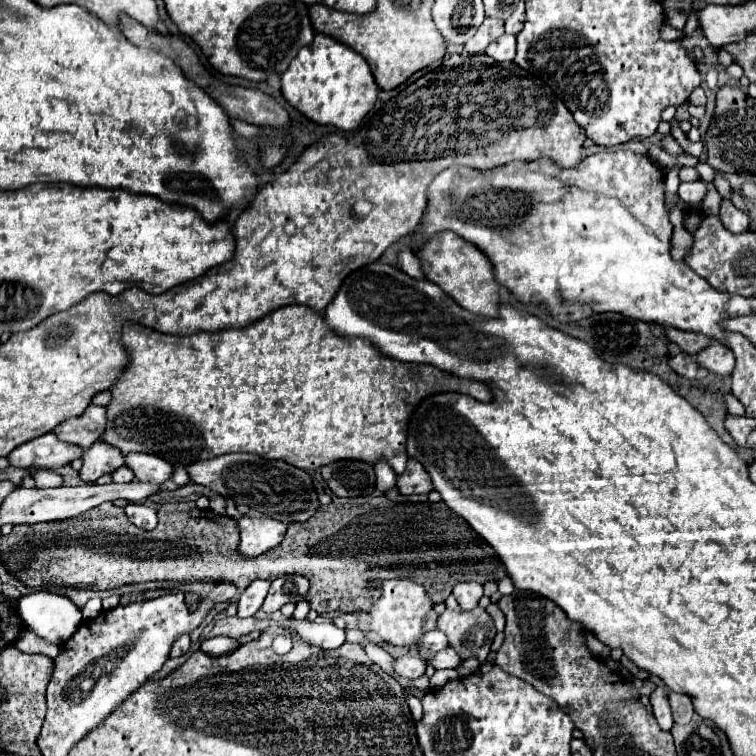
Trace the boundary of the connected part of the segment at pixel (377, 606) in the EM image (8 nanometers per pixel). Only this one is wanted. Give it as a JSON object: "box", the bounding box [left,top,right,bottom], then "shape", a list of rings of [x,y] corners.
{"box":[366,579,432,651],"shape":[[[390,579],[378,587],[382,587],[382,597],[366,613],[370,617],[370,629],[378,633],[386,643],[410,647],[410,651],[416,651],[422,637],[422,619],[432,609],[432,601],[428,599],[424,587],[408,579]]]}

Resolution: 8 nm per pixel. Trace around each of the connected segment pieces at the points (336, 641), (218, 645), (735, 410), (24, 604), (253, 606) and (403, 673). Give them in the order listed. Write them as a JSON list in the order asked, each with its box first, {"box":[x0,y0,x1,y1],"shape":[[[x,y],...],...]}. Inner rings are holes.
[{"box":[284,619,346,649],"shape":[[[288,619],[284,621],[284,625],[292,631],[296,631],[304,641],[318,645],[322,649],[336,649],[346,641],[346,633],[344,629],[334,627],[334,623],[312,623],[312,621],[296,621],[296,619]]]},{"box":[201,635,239,656],"shape":[[[220,635],[204,640],[201,644],[201,649],[209,655],[221,656],[231,653],[238,646],[239,644],[236,639],[229,636]]]},{"box":[724,393,745,416],"shape":[[[727,393],[726,395],[724,395],[724,400],[725,400],[726,407],[728,409],[729,414],[734,415],[734,416],[745,415],[744,406],[731,393]]]},{"box":[20,591,82,645],"shape":[[[36,591],[20,599],[20,617],[32,633],[60,645],[76,633],[82,623],[80,609],[64,595]]]},{"box":[238,579,270,618],"shape":[[[262,579],[254,581],[250,585],[250,589],[246,589],[238,601],[238,617],[247,618],[254,616],[260,609],[260,605],[262,605],[264,595],[268,593],[268,587],[270,587],[268,581],[262,581]]]},{"box":[392,655,426,679],"shape":[[[400,655],[392,659],[392,669],[394,673],[398,673],[400,677],[406,679],[416,679],[420,675],[424,675],[426,663],[418,657],[418,655]]]}]

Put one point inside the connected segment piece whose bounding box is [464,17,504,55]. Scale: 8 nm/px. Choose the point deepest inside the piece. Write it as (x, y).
(491, 29)

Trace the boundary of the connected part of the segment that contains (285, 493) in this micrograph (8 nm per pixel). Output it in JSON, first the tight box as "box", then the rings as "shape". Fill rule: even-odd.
{"box":[186,453,318,521],"shape":[[[226,453],[206,461],[196,461],[186,467],[190,479],[198,485],[212,489],[214,493],[232,499],[236,505],[254,507],[264,515],[290,521],[308,521],[318,509],[318,495],[312,485],[312,477],[284,461],[268,461],[254,453]]]}

